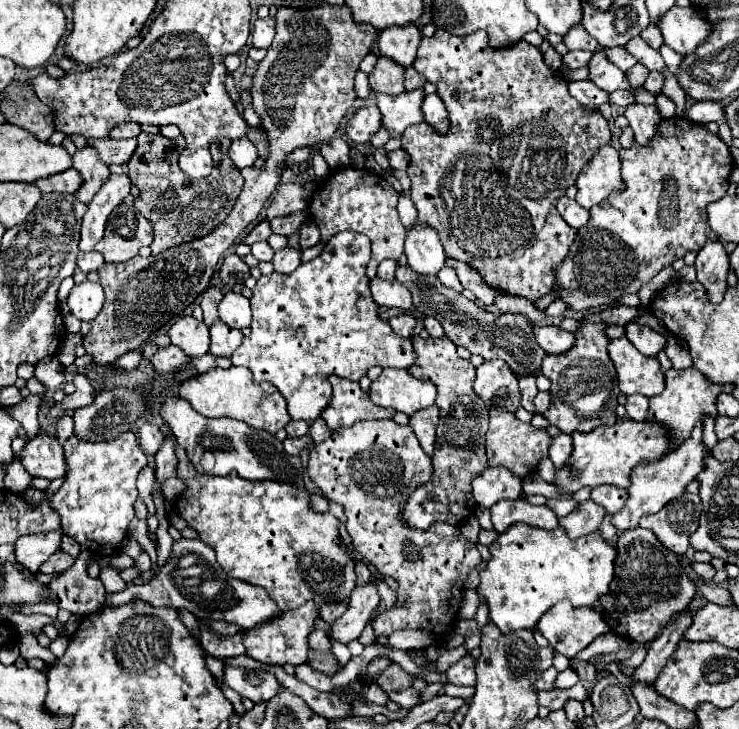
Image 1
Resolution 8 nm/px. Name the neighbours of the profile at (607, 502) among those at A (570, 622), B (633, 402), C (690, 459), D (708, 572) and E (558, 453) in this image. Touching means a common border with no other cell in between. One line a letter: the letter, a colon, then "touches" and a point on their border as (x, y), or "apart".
A: apart
B: apart
C: touches (624, 505)
D: apart
E: apart

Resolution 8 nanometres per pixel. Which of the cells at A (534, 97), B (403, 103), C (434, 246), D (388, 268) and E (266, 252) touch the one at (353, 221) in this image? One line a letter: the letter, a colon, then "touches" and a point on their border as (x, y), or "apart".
A: touches (414, 206)
B: apart
C: touches (404, 240)
D: touches (382, 261)
E: apart

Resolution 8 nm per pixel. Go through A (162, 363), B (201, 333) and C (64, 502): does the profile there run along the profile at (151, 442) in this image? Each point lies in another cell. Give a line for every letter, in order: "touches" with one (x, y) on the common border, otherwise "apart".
A: apart
B: apart
C: touches (139, 445)

